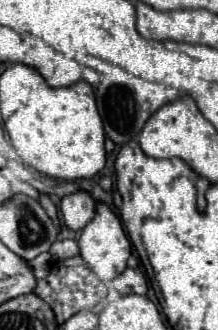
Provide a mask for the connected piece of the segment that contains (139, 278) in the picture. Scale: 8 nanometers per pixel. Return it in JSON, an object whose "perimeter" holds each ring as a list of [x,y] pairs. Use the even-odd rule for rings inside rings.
{"perimeter":[[[127,268],[113,280],[113,286],[119,294],[146,295],[148,291],[147,278],[139,268]]]}

